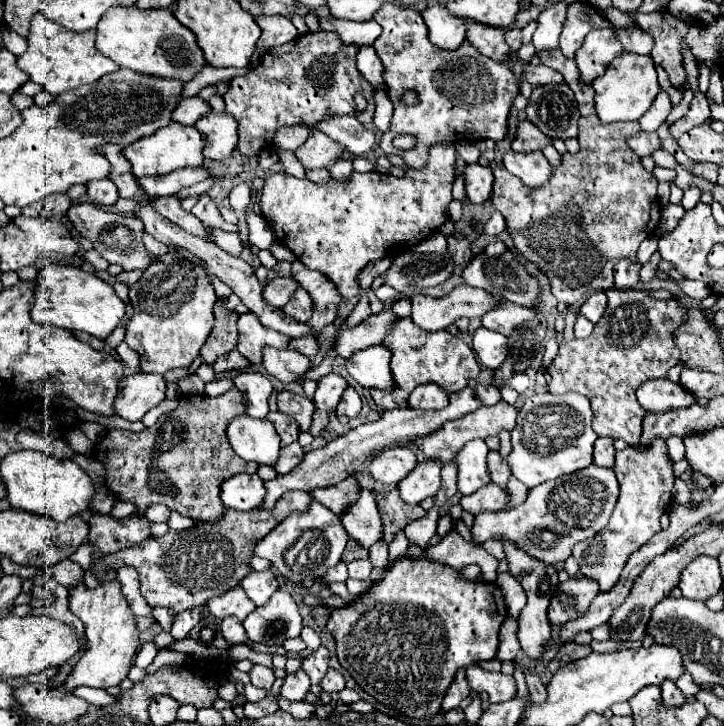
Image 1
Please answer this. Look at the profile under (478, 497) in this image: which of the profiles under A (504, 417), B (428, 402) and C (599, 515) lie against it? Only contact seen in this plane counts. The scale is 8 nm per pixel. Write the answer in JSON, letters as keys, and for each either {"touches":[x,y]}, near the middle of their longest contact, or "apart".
{"A":"apart","B":"apart","C":{"touches":[491,511]}}

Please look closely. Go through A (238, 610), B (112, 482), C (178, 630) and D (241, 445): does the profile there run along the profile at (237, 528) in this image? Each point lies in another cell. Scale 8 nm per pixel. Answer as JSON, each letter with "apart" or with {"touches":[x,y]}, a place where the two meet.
{"A":{"touches":[222,594]},"B":{"touches":[211,520]},"C":{"touches":[189,608]},"D":"apart"}

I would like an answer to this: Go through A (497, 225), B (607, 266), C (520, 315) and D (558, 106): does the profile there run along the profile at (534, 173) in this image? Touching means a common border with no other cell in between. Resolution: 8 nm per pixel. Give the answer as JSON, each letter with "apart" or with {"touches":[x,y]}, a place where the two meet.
{"A":"apart","B":{"touches":[524,182]},"C":"apart","D":"apart"}

